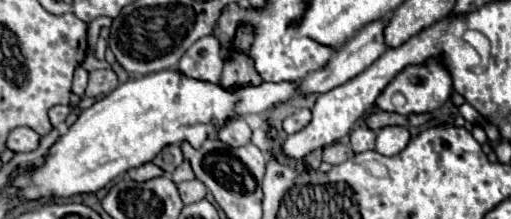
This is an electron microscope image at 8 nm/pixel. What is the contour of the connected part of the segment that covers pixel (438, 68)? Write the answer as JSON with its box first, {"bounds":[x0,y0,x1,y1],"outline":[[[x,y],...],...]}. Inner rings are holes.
{"bounds":[377,60,451,114],"outline":[[[429,60],[425,66],[409,66],[405,68],[401,74],[395,76],[395,80],[383,90],[383,94],[377,98],[377,106],[379,110],[385,112],[399,112],[399,114],[423,114],[423,112],[433,112],[435,108],[439,108],[441,104],[445,104],[445,100],[451,94],[451,76],[449,72],[439,64],[439,60]],[[399,92],[407,98],[407,104],[403,108],[395,108],[391,104],[391,96]]]}

